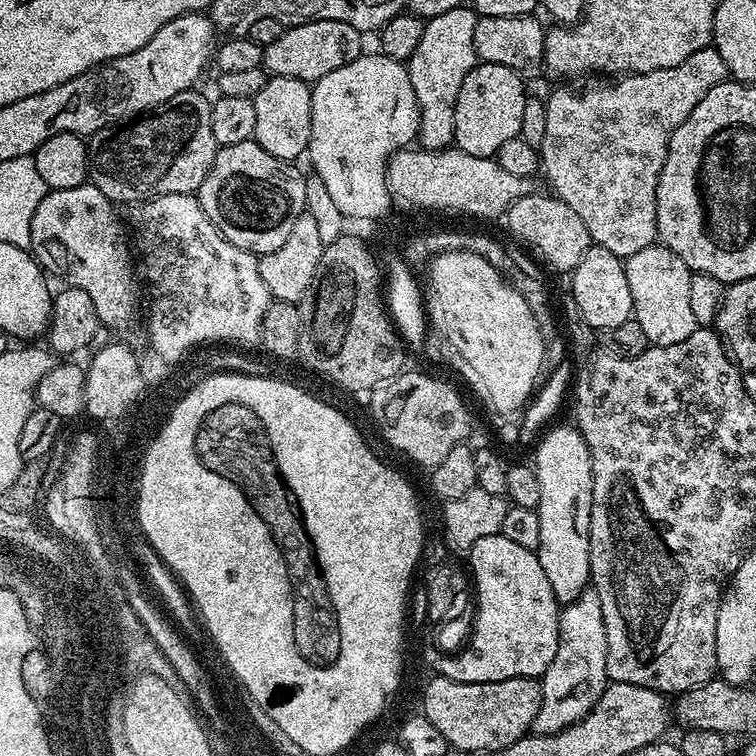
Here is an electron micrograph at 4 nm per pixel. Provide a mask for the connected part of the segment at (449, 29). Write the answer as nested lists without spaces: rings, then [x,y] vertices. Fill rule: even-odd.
[[[463,6],[427,21],[424,25],[422,42],[418,42],[418,50],[414,50],[414,54],[406,62],[410,74],[410,86],[414,86],[414,98],[418,98],[420,107],[418,140],[425,148],[439,150],[453,143],[454,106],[458,102],[458,90],[462,90],[462,78],[470,74],[470,70],[478,63],[474,50],[474,26],[477,19],[477,13],[471,7]]]

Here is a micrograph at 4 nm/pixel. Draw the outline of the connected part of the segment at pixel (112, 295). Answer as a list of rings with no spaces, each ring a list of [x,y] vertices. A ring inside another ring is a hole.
[[[86,182],[70,190],[49,190],[38,202],[30,222],[30,251],[37,264],[45,273],[61,276],[67,287],[86,290],[105,329],[124,328],[136,316],[138,272],[122,216],[116,213],[116,208],[102,190]]]

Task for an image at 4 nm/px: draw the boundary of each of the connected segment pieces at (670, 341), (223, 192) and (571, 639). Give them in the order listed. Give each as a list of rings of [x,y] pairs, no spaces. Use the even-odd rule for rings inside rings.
[[[662,244],[644,247],[625,259],[624,273],[630,284],[634,318],[642,326],[651,345],[674,345],[676,342],[685,341],[696,331],[698,325],[691,313],[689,298],[692,272],[677,255]]]
[[[255,139],[234,142],[234,146],[220,148],[198,193],[202,210],[210,218],[210,222],[214,222],[220,234],[234,242],[234,246],[253,254],[278,250],[278,246],[286,242],[296,219],[306,210],[306,176],[296,167],[295,163],[279,160],[274,158],[274,154],[262,150]]]
[[[585,590],[573,604],[563,605],[556,653],[539,681],[540,709],[532,723],[533,733],[545,736],[561,732],[594,707],[610,683],[606,670],[607,649],[602,602],[598,602],[598,594],[594,590]]]

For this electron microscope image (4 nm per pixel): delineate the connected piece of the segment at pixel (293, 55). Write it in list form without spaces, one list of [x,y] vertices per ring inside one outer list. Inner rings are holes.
[[[312,20],[309,24],[293,24],[285,27],[278,42],[270,42],[264,48],[263,67],[273,76],[298,78],[315,82],[318,78],[354,62],[362,55],[362,33],[354,26],[337,20]]]

